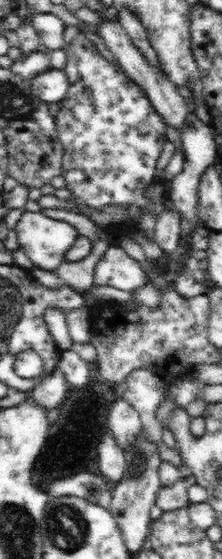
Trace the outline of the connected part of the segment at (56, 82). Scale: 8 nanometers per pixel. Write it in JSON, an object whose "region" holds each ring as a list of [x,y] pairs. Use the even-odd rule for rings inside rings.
{"region":[[[49,69],[32,80],[32,94],[45,103],[59,103],[69,89],[68,75],[63,69]]]}

